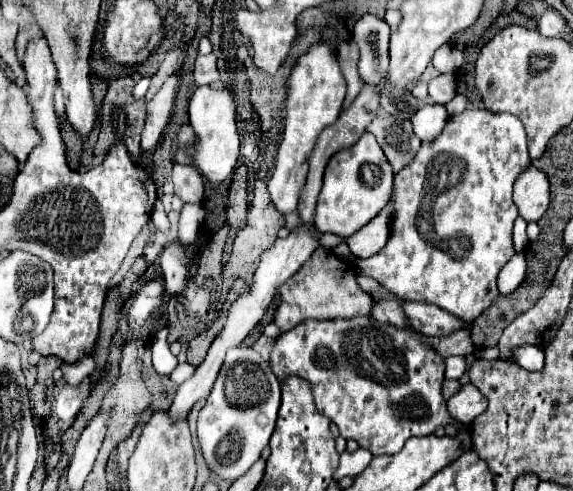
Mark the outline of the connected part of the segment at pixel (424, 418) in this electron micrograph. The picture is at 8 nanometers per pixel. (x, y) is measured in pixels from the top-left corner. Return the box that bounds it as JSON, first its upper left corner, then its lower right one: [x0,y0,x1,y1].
[269,317,455,455]

